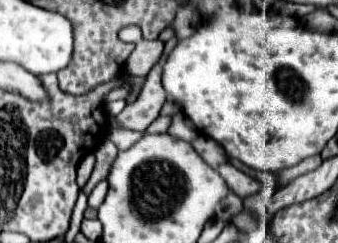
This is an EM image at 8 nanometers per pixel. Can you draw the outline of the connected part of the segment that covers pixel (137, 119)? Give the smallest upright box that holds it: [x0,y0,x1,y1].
[117,37,177,133]

